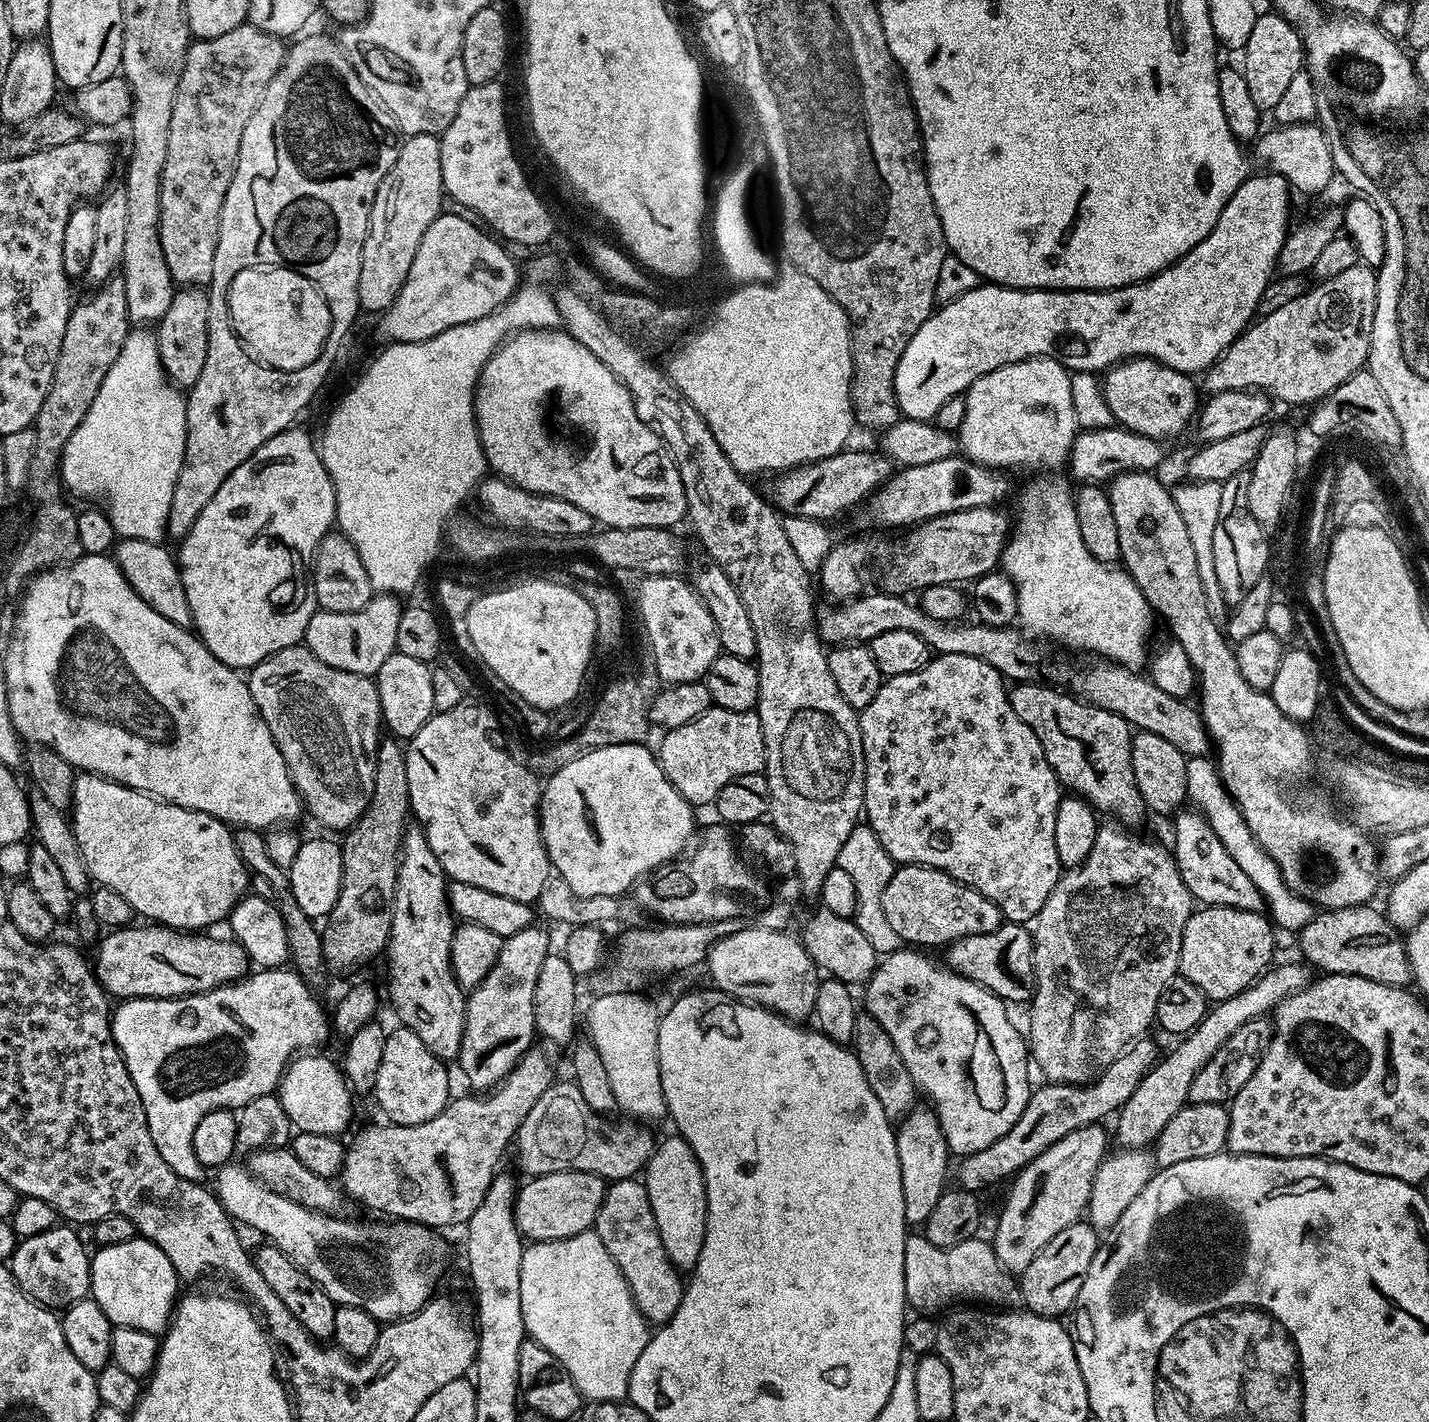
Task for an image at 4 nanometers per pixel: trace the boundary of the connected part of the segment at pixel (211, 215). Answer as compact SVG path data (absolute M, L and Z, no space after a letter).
M245 22L239 24L234 30L229 30L227 34L218 34L218 38L193 39L188 45L186 66L182 66L182 78L178 82L178 94L174 98L174 114L170 114L170 146L166 146L166 166L160 183L160 241L162 242L162 250L165 256L168 257L168 269L177 285L204 286L212 279L214 250L218 246L222 202L226 190L230 190L230 182L234 178L234 170L242 146L242 134L246 130L246 122L250 122L258 102L264 97L266 86L270 86L274 74L278 74L278 70L282 66L286 51L286 44L283 43L285 41L281 37L275 36L273 33L267 33L266 30L260 30L258 26L252 23Z

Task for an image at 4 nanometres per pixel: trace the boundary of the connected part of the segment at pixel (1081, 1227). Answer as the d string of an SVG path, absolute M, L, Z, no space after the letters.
M1087 1222L1071 1224L1066 1226L1066 1230L1054 1234L1054 1238L1038 1250L1038 1258L1034 1258L1019 1277L1023 1307L1029 1312L1037 1312L1039 1316L1053 1318L1063 1317L1063 1312L1071 1313L1078 1290L1082 1290L1084 1276L1090 1270L1090 1262L1094 1262L1094 1254L1100 1249L1100 1241L1097 1229Z

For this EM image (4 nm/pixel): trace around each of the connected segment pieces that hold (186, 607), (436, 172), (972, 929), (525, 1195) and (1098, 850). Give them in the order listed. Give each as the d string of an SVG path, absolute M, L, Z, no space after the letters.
M121 539L114 548L116 565L122 570L126 582L162 618L174 622L174 626L191 629L193 627L192 615L190 614L190 602L186 602L186 590L182 586L182 574L175 555L172 556L164 549L163 543L142 542L141 540Z
M427 132L407 137L399 145L394 166L390 166L386 178L382 178L370 210L368 233L362 246L362 270L358 274L358 302L365 313L383 314L392 305L394 298L398 298L398 290L402 290L406 274L410 274L414 254L418 254L418 242L422 242L422 234L426 234L430 222L434 222L436 217L441 215L440 203L445 203L445 200L439 135Z
M905 864L895 869L882 893L882 911L892 929L908 946L947 946L956 940L970 938L970 934L990 934L1002 923L998 906L994 906L986 894L958 882L949 872L921 864Z
M551 1172L523 1181L516 1194L516 1225L525 1241L561 1240L589 1231L604 1201L606 1181L585 1172Z
M1101 823L1096 831L1096 841L1090 850L1090 854L1086 858L1086 862L1082 862L1077 868L1065 871L1061 875L1060 880L1054 886L1054 890L1050 894L1050 898L1046 898L1046 902L1042 906L1042 910L1036 915L1034 921L1034 935L1032 937L1032 949L1034 950L1034 970L1036 971L1036 986L1032 994L1028 1008L1028 1032L1026 1028L1026 1043L1030 1049L1031 1059L1040 1067L1040 1072L1044 1075L1045 1081L1053 1084L1089 1084L1091 1080L1097 1080L1102 1073L1109 1068L1121 1054L1130 1047L1136 1040L1141 1039L1145 1035L1144 1032L1148 1027L1153 1027L1156 1018L1156 1007L1158 1006L1158 994L1162 994L1162 986L1166 986L1166 982L1170 982L1170 978L1177 976L1180 970L1180 951L1182 950L1182 930L1186 930L1186 922L1191 918L1194 911L1194 901L1190 890L1186 890L1186 882L1182 882L1182 874L1178 874L1178 866L1172 858L1172 853L1167 847L1164 848L1160 844L1155 844L1152 840L1143 840L1140 836L1135 836L1135 831L1129 830L1127 827L1121 826L1119 823L1112 824Z

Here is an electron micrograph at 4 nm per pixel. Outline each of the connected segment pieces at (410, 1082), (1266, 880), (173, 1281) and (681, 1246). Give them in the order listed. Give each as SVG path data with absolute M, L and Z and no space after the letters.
M396 1026L396 1029L389 1031L386 1035L386 1046L382 1046L382 1067L378 1069L378 1082L374 1099L380 1103L380 1108L385 1112L387 1119L394 1124L421 1124L430 1122L430 1118L438 1115L449 1102L448 1093L448 1072L445 1061L439 1060L426 1045L422 1038L414 1034L410 1029L403 1026Z
M1215 763L1208 764L1204 768L1204 788L1189 787L1188 800L1197 804L1193 805L1201 816L1207 818L1214 834L1218 834L1218 842L1222 842L1222 846L1226 846L1230 858L1234 858L1234 862L1238 862L1238 866L1242 866L1242 870L1246 870L1250 882L1254 882L1254 886L1258 886L1258 890L1264 895L1266 912L1273 925L1277 929L1289 928L1292 934L1296 934L1310 923L1314 915L1313 905L1302 899L1301 896L1293 896L1292 891L1286 887L1278 866L1264 853L1264 848L1254 838L1250 826L1246 826L1240 813L1240 807L1235 804L1223 784L1220 783L1220 774Z
M143 1238L118 1242L118 1246L97 1247L95 1251L90 1256L90 1296L98 1302L98 1306L102 1306L106 1318L113 1325L121 1324L134 1330L163 1333L178 1303L178 1277L170 1258L166 1258L166 1254L162 1254L154 1242Z
M671 1134L664 1141L657 1143L652 1150L652 1157L644 1165L642 1183L650 1198L650 1210L654 1210L654 1222L658 1222L658 1234L662 1234L662 1246L666 1246L666 1254L670 1262L681 1273L691 1273L702 1254L702 1242L706 1238L706 1218L708 1203L706 1202L706 1182L700 1169L694 1150L678 1134Z

